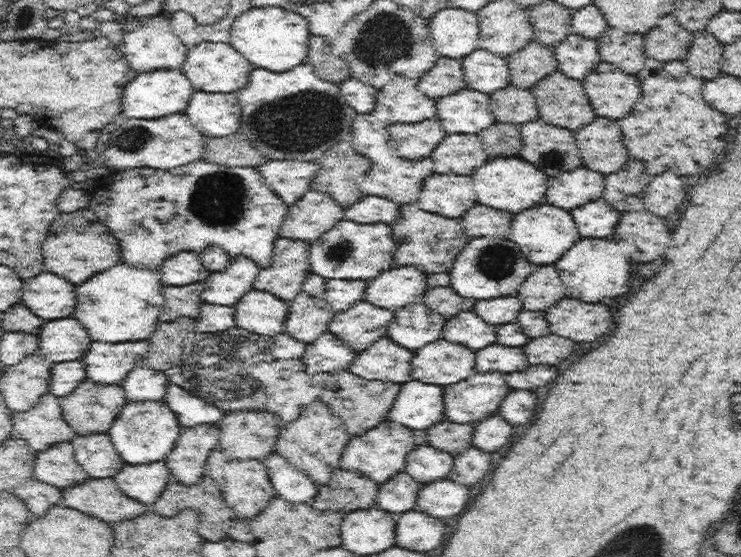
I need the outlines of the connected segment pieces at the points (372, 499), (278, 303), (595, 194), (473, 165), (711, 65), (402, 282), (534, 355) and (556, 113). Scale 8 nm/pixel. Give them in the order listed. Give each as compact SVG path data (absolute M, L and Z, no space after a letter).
M340 468L332 476L330 484L322 486L316 496L316 508L326 514L330 510L342 512L344 516L354 510L368 510L378 506L379 484L368 476L346 472Z
M254 290L236 304L235 321L240 328L276 338L284 332L289 310L289 302L268 291Z
M585 167L549 180L546 204L570 214L586 204L603 199L607 182L606 176Z
M447 135L431 156L435 174L471 176L489 160L478 135Z
M710 31L695 33L695 39L686 59L690 74L710 81L722 76L725 45Z
M395 267L369 283L365 300L395 313L414 303L422 303L430 289L419 267Z
M544 336L543 338L532 339L531 342L524 346L528 362L534 364L550 364L556 366L562 360L570 358L574 352L576 344L572 340L560 338L560 336Z
M552 72L535 84L531 91L538 105L540 118L548 124L578 132L580 128L596 120L596 112L584 92L581 80L572 80L562 72Z

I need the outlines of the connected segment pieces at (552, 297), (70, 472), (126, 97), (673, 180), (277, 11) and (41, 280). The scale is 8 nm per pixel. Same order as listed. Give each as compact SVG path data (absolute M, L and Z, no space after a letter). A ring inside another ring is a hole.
M554 265L538 267L526 278L517 296L520 296L523 310L528 312L546 311L570 297L568 287Z
M70 442L56 444L49 451L40 452L33 476L62 492L86 484L92 479L76 460L73 443Z
M165 70L137 76L126 86L122 96L123 112L130 119L156 120L184 113L194 90L182 70Z
M664 172L664 174L660 174L660 176L646 188L642 201L648 212L654 214L654 216L666 218L668 214L676 214L676 212L680 210L680 204L686 202L686 186L684 186L682 178L678 178L678 174L674 174L674 172Z
M255 7L236 18L230 35L230 44L251 62L254 69L278 73L308 62L308 48L313 36L308 20L298 13L288 12L284 8Z
M40 274L25 284L22 302L48 321L70 318L76 310L76 286L56 274Z

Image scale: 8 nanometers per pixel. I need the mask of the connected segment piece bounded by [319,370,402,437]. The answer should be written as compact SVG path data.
M349 370L338 371L333 374L332 382L328 384L328 388L319 399L325 402L332 412L338 413L351 437L358 437L369 429L377 427L384 420L388 420L388 413L398 398L401 388L402 385L390 381L366 380Z

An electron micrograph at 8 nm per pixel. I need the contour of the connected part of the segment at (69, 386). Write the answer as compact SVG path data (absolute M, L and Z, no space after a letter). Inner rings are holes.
M76 360L54 363L51 373L50 392L58 398L68 396L87 378L86 364Z

